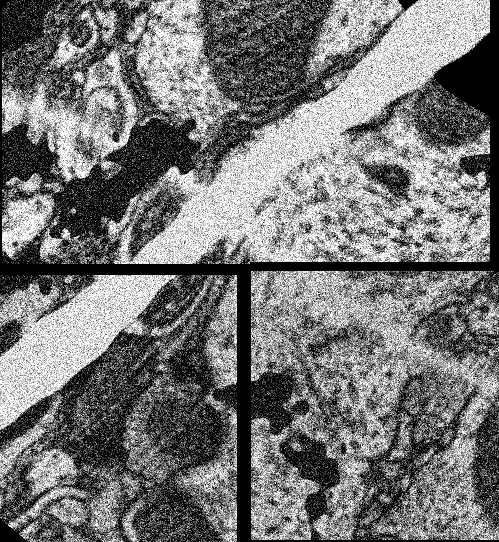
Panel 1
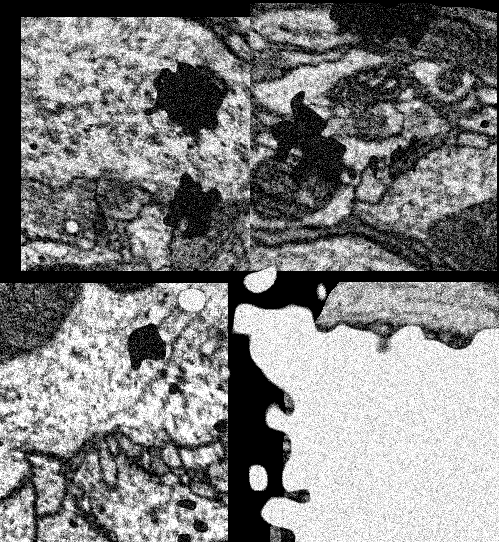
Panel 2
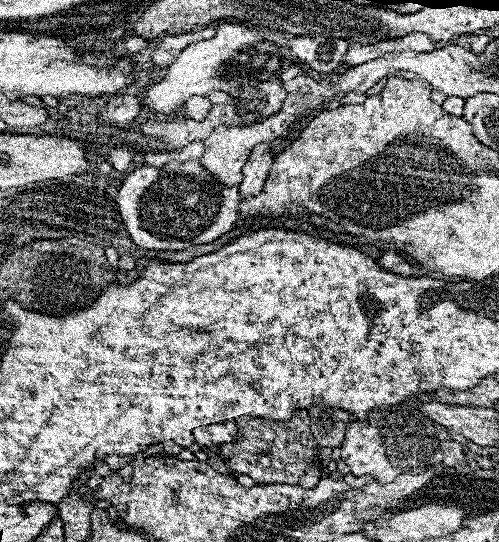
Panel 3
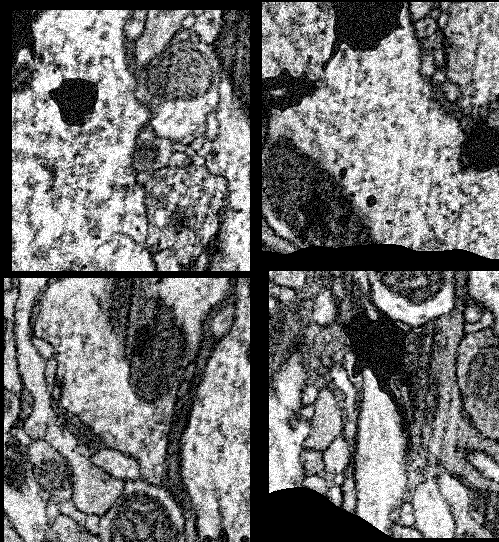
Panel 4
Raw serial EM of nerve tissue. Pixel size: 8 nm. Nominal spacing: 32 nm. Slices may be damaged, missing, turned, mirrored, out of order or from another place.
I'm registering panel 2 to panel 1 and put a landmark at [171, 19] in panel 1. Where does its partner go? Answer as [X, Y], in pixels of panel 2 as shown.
[491, 170]

